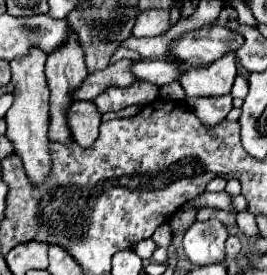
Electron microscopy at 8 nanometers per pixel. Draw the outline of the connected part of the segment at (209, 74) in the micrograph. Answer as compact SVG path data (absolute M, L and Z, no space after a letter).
M231 51L231 55L217 59L209 67L187 69L187 75L181 79L181 87L185 89L187 97L221 97L231 93L235 75L235 51Z

